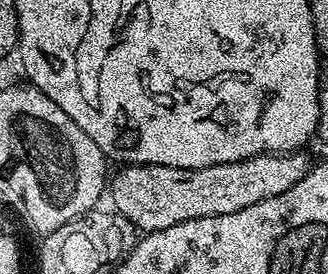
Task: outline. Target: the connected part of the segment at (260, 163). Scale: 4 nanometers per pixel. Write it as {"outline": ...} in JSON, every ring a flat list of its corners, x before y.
{"outline":[[305,151,296,152,265,152,259,156,253,156,247,160,240,162,224,162,216,166,204,166,203,168,173,168,172,166,160,166,159,164,128,164,119,167,119,172,113,173,112,179,108,184,108,200,112,205,113,211,119,216,123,216,127,222,134,225,139,233,145,234,155,232,156,230,168,230,168,226,176,226,180,222,188,222,196,218,208,218,209,216,219,216,220,214,236,214,236,210,245,210,248,206,256,206,256,202,264,202,264,198,276,198,276,194,284,194,284,190,288,190,292,186,296,186,296,182,300,182,300,178,304,178,310,173,312,160,306,157]]}

